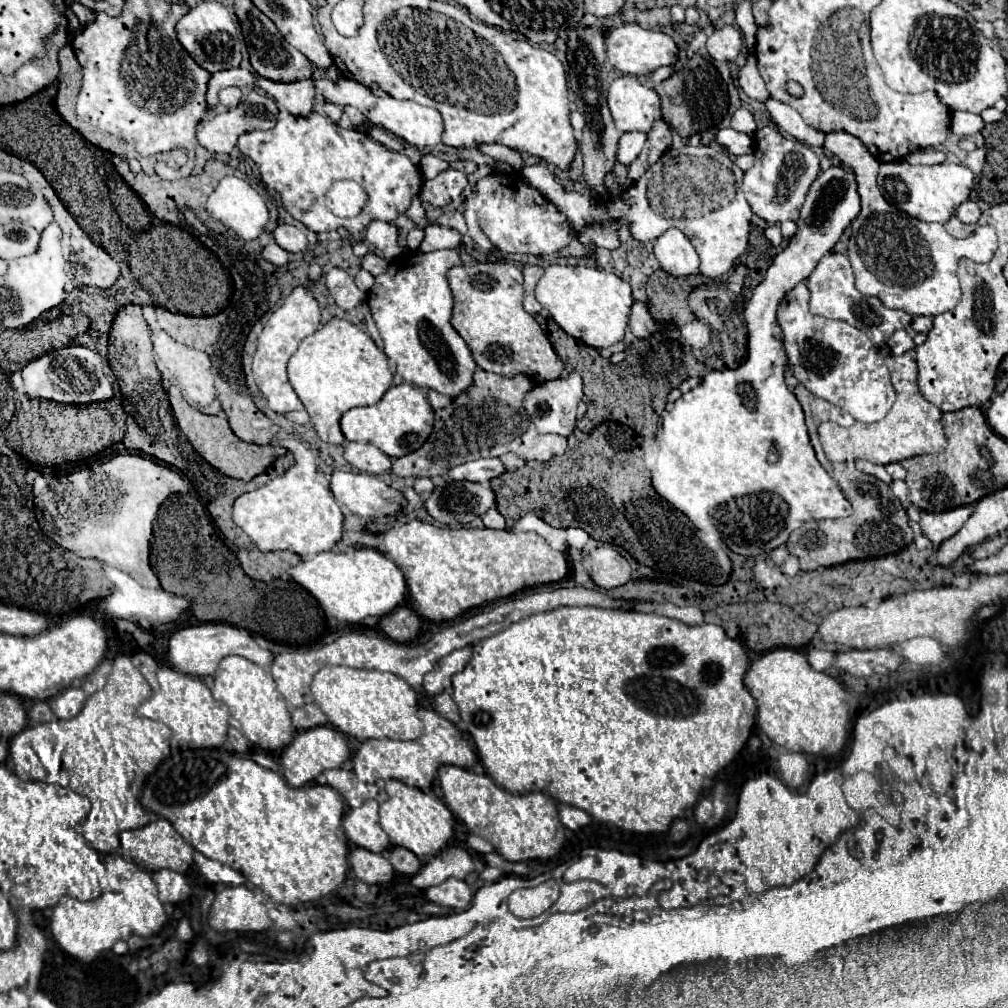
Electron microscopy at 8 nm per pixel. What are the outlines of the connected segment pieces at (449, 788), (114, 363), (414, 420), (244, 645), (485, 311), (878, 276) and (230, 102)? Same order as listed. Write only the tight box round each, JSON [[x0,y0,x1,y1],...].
[[439,766,566,862],[109,306,199,472],[341,384,433,456],[167,622,273,676],[449,262,563,382],[825,132,997,316],[219,88,241,108]]

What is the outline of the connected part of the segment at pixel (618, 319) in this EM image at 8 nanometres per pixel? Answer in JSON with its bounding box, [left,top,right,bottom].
[535,266,633,348]

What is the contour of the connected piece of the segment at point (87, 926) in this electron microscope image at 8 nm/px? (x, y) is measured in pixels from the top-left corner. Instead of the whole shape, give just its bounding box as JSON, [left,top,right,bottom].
[51,892,125,962]

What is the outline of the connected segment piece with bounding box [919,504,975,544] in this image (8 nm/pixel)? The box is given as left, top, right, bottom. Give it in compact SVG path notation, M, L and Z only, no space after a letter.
M969 504L969 506L961 506L961 508L955 508L955 510L949 510L949 512L941 512L941 514L923 512L921 520L919 520L923 536L929 538L931 544L945 542L947 538L955 536L961 530L961 526L971 516L973 508L975 506Z

